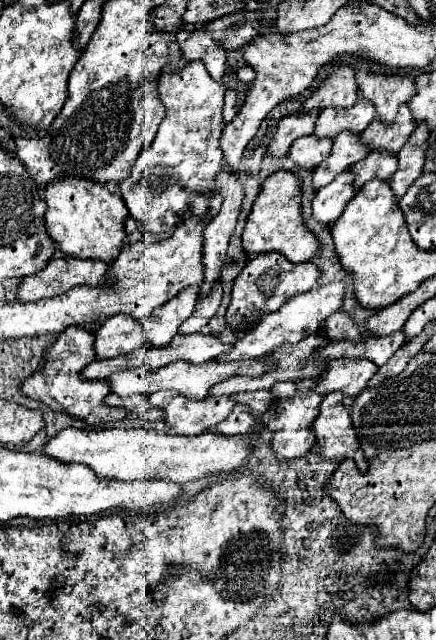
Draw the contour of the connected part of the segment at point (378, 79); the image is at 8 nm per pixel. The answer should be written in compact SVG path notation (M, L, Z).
M358 71L356 81L360 87L360 95L374 103L376 113L384 123L390 123L396 117L398 107L416 93L414 79L404 75Z

